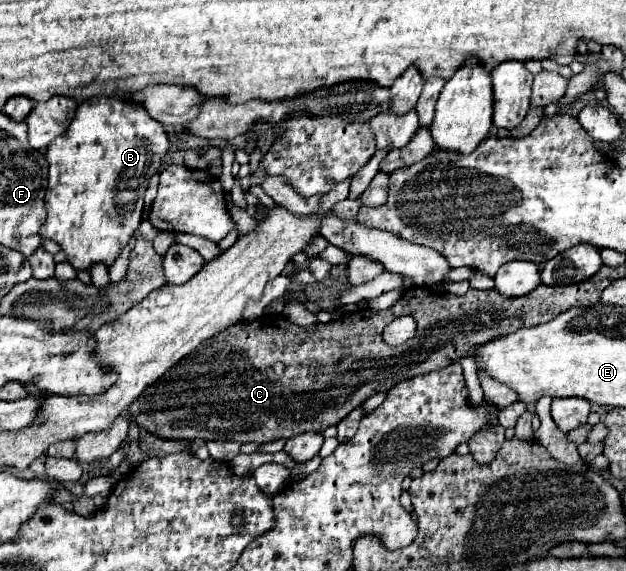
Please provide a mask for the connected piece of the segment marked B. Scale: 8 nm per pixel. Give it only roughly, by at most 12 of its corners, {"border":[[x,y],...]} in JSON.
{"border":[[83,100],[47,146],[47,220],[77,270],[141,222],[165,126]]}

